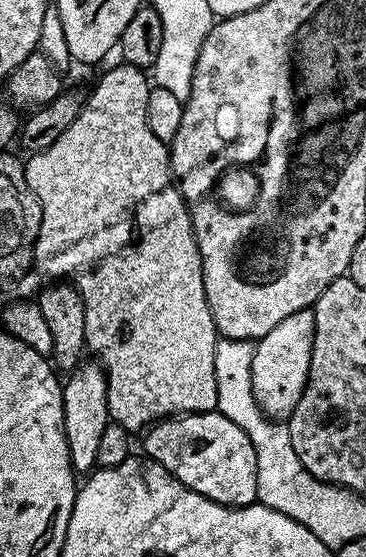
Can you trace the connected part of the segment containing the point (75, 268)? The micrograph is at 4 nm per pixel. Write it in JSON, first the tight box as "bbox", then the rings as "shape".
{"bbox":[24,63,219,431],"shape":[[[117,63],[114,69],[109,69],[97,81],[97,86],[93,89],[90,97],[84,98],[81,110],[79,111],[79,119],[75,119],[75,123],[71,123],[71,127],[67,127],[67,131],[63,131],[63,135],[59,135],[59,139],[55,139],[55,143],[51,143],[51,147],[47,147],[47,151],[32,154],[24,162],[25,178],[29,184],[29,189],[37,197],[37,201],[41,204],[41,226],[39,227],[39,235],[33,244],[33,265],[43,276],[49,277],[45,279],[64,279],[68,284],[76,287],[79,295],[83,299],[83,307],[85,308],[85,343],[88,352],[94,358],[99,359],[99,364],[105,371],[107,379],[107,407],[109,408],[109,419],[114,425],[122,425],[124,429],[136,431],[136,429],[144,430],[146,427],[153,425],[164,418],[173,418],[178,415],[194,414],[194,413],[212,413],[216,410],[217,400],[219,399],[219,391],[215,383],[215,351],[217,350],[217,342],[219,334],[215,323],[211,319],[211,307],[207,307],[207,295],[203,291],[203,271],[201,270],[201,256],[199,255],[199,247],[197,240],[193,234],[193,220],[189,214],[189,206],[185,203],[185,196],[181,194],[177,188],[172,172],[169,167],[169,146],[164,141],[155,139],[155,134],[151,132],[151,127],[147,127],[147,95],[151,88],[150,78],[147,76],[146,70],[137,69],[133,65]]]}

